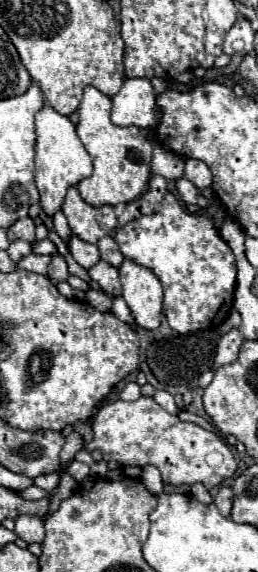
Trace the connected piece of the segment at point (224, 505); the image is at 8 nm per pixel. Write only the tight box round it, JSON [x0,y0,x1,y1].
[215,487,233,517]

